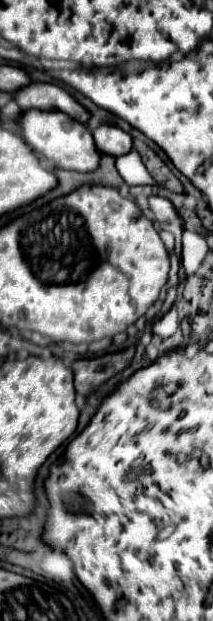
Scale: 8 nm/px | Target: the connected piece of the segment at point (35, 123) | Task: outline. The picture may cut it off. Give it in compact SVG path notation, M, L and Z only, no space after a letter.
M27 109L27 111L21 111L21 115L17 117L17 127L19 127L25 143L37 155L43 155L45 159L53 161L59 169L93 171L99 165L99 151L93 143L91 131L85 125L73 121L69 115L53 113L53 111L39 111L39 109Z

